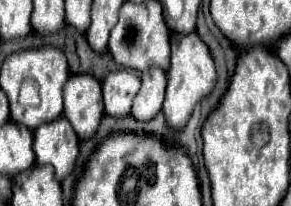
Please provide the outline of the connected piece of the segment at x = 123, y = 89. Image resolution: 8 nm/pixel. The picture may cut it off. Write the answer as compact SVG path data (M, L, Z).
M113 70L103 78L101 84L103 84L105 114L117 116L117 118L127 116L131 112L133 98L141 86L139 76L127 70Z

